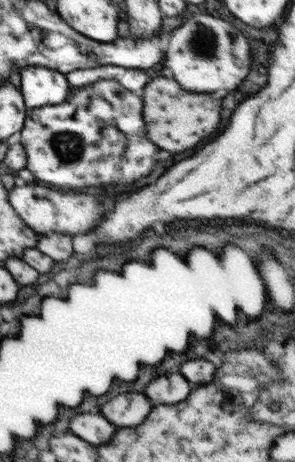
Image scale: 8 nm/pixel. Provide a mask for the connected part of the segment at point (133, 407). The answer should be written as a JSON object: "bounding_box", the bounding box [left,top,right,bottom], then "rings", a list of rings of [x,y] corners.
{"bounding_box":[102,392,152,428],"rings":[[[128,392],[112,398],[108,404],[102,406],[102,414],[116,426],[132,428],[138,426],[146,420],[148,412],[152,410],[150,400],[144,394],[138,392]]]}

